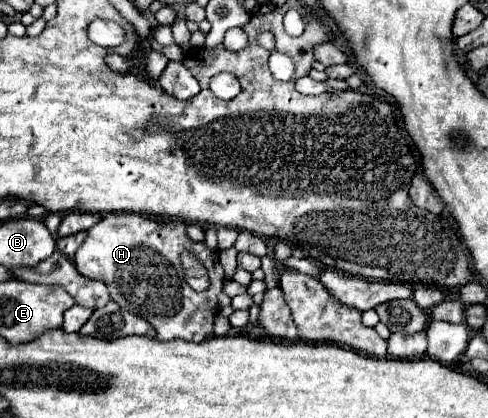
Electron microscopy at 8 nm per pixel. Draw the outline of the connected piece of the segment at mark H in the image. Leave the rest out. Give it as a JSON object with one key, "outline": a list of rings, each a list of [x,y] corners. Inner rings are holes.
{"outline":[[[140,213],[104,215],[88,229],[84,243],[74,255],[74,265],[84,277],[104,281],[110,287],[112,301],[122,309],[154,325],[160,341],[202,341],[212,333],[218,313],[216,297],[224,285],[224,271],[218,263],[218,253],[208,249],[204,241],[194,243],[186,235],[186,223],[182,221],[160,221]],[[184,249],[202,251],[202,263],[212,281],[208,291],[198,293],[186,283],[180,265],[180,251]]]}

